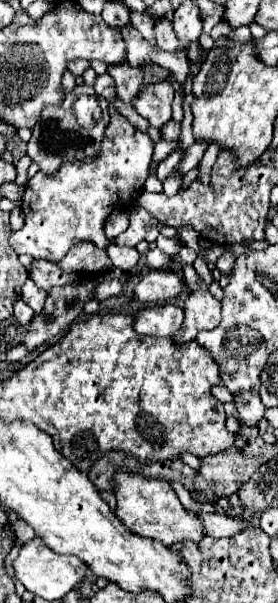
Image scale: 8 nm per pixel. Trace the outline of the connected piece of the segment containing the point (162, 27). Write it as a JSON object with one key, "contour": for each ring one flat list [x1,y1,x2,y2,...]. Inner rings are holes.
{"contour":[[162,18,160,22,156,22,156,42,158,42,158,48,166,50,166,52,176,52,176,48,180,46,180,40,178,40,170,20]]}

